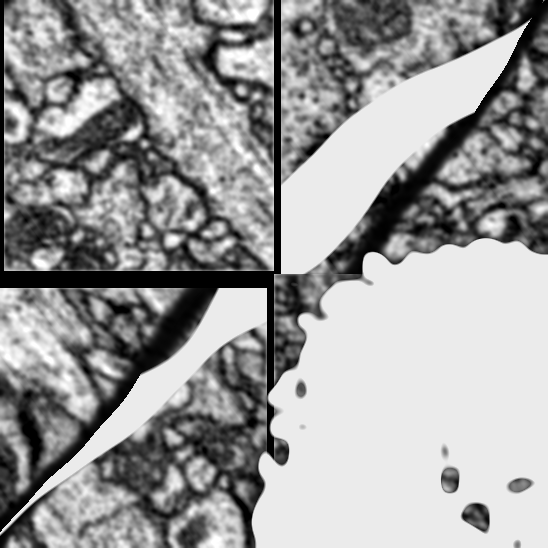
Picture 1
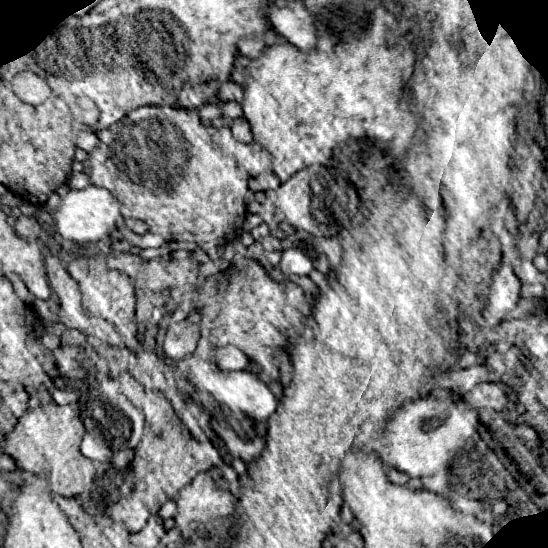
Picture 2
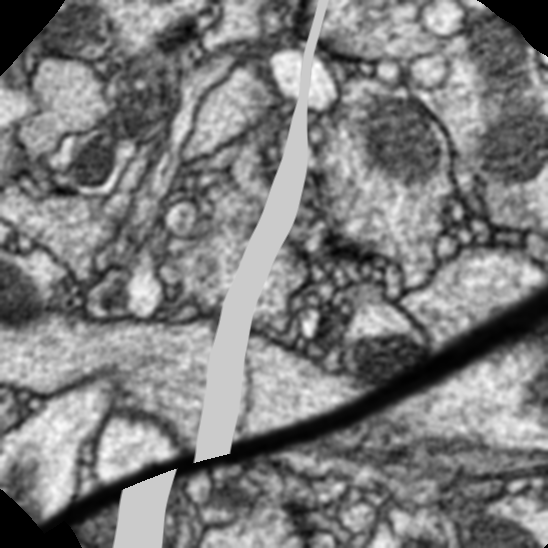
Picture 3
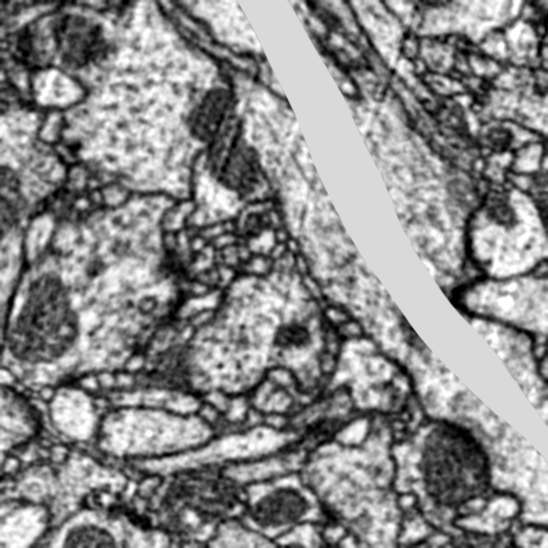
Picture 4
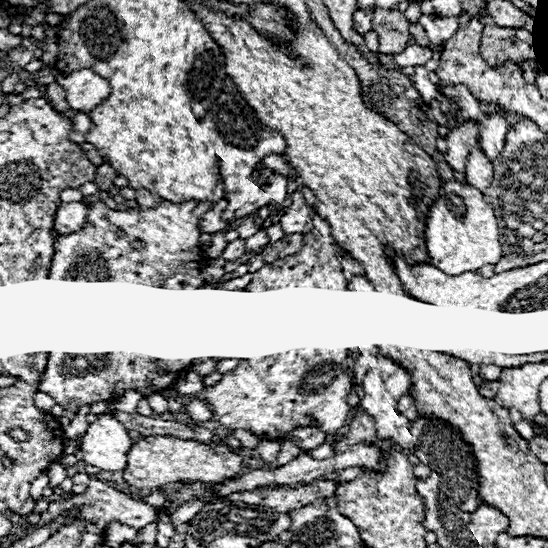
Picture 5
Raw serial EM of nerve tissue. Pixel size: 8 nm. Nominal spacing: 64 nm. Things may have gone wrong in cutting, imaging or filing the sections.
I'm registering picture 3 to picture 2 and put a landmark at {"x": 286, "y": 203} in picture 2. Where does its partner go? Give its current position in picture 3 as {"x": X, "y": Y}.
{"x": 370, "y": 308}

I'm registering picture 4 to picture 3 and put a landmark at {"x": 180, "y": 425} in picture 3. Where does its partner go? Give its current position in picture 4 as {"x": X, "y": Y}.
{"x": 458, "y": 230}

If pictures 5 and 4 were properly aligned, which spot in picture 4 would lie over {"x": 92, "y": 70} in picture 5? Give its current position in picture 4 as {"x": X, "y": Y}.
{"x": 62, "y": 68}

